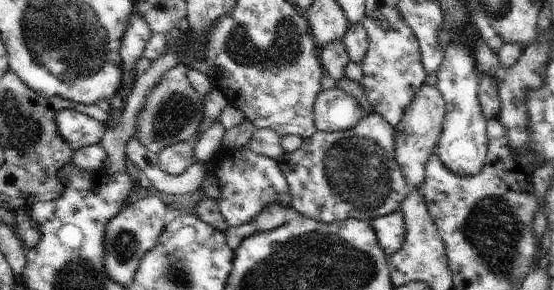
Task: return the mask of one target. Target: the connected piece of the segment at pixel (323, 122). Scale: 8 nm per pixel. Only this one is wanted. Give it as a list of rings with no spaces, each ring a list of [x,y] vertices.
[[[334,86],[321,90],[314,103],[314,124],[331,133],[355,127],[364,118],[362,105],[349,92]]]

